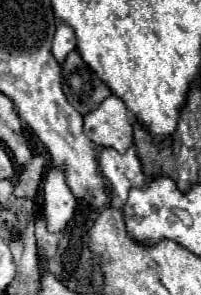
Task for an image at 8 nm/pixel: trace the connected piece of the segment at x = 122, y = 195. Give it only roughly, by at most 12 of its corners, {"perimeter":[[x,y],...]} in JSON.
{"perimeter":[[103,149],[99,167],[121,209],[145,183],[135,149]]}

